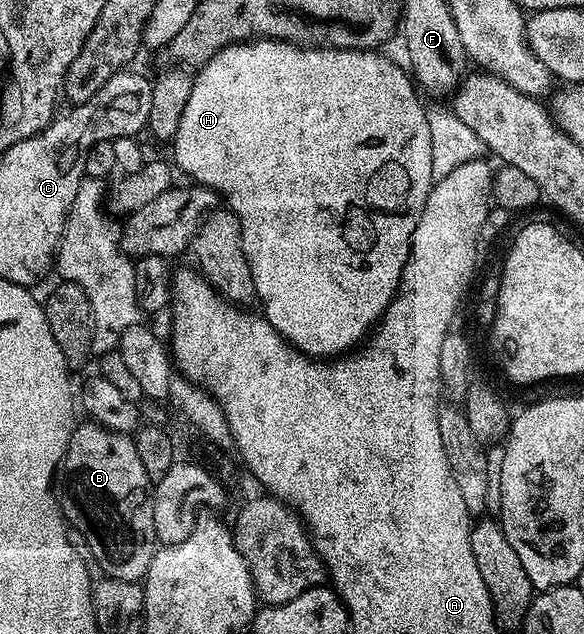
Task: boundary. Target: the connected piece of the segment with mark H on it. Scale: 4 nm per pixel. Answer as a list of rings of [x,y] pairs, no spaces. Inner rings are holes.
[[[256,38],[249,42],[237,42],[234,46],[226,46],[224,50],[218,50],[205,65],[198,67],[197,73],[194,75],[191,83],[189,98],[185,100],[185,110],[181,112],[181,122],[177,124],[177,132],[173,139],[176,162],[174,162],[174,165],[176,167],[179,165],[180,168],[191,177],[188,179],[190,179],[192,183],[200,186],[207,186],[209,189],[215,191],[216,195],[223,197],[224,194],[224,196],[227,197],[226,205],[237,216],[237,220],[241,224],[241,244],[243,245],[243,251],[247,257],[249,268],[253,272],[255,298],[257,302],[263,305],[263,307],[261,307],[263,317],[267,318],[269,324],[273,324],[275,331],[277,331],[286,342],[290,342],[299,353],[316,360],[330,360],[356,349],[356,347],[372,333],[373,327],[387,311],[389,304],[395,298],[398,291],[403,269],[409,260],[413,232],[417,228],[417,220],[421,220],[421,212],[425,208],[427,197],[433,185],[433,153],[430,143],[429,120],[427,119],[428,107],[418,102],[418,98],[421,98],[421,94],[417,89],[416,83],[413,81],[412,75],[408,73],[404,67],[403,71],[393,59],[386,58],[385,55],[379,53],[383,52],[380,52],[378,49],[336,50],[334,48],[308,48],[306,45],[296,44],[291,40],[280,40],[277,38]]]

